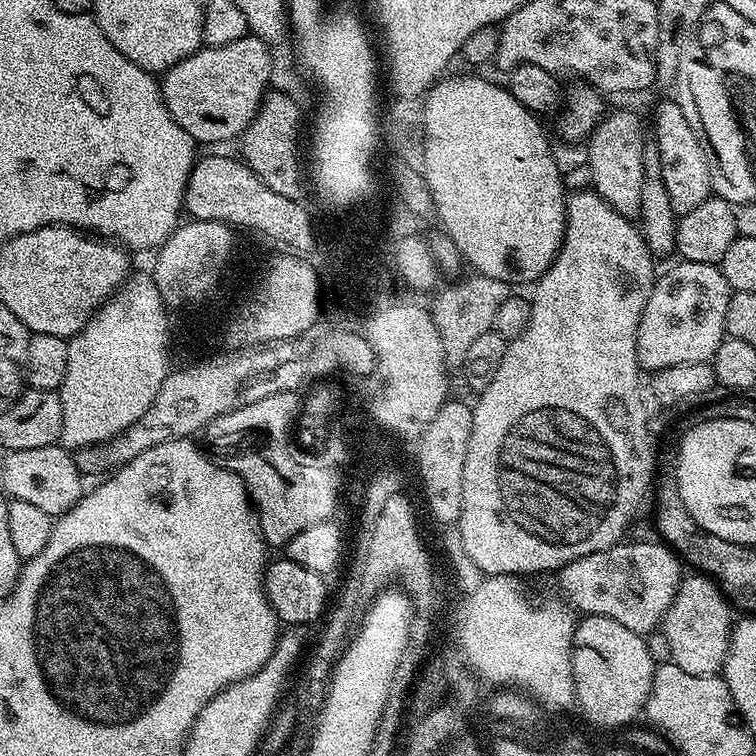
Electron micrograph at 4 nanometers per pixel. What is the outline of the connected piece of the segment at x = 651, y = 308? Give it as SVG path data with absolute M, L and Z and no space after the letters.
M686 260L676 262L665 276L664 273L657 275L656 282L650 290L650 298L646 302L646 310L642 310L642 318L638 322L636 353L641 369L654 373L666 366L678 366L682 362L711 361L718 346L726 338L726 309L732 294L733 291L726 282L724 272L715 264Z

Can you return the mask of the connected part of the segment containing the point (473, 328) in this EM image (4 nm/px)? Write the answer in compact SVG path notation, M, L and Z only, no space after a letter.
M465 275L455 282L449 283L452 284L449 288L442 289L443 287L441 287L435 293L436 301L430 304L432 321L442 338L444 363L449 366L463 365L466 350L470 350L474 338L493 331L494 318L502 307L502 302L506 302L506 298L510 295L510 286L506 282L489 276L471 275Z

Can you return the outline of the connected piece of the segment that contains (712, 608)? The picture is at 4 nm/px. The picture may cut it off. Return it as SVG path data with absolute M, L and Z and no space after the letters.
M703 574L691 575L681 579L674 600L664 615L662 630L666 634L666 642L670 642L673 664L686 670L686 674L714 676L723 669L728 656L734 612L724 593L717 588L715 580Z

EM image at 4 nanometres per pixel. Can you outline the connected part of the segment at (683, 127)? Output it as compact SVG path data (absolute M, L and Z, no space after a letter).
M668 98L657 106L654 138L658 142L658 154L662 158L662 178L670 193L670 206L674 206L678 214L683 214L694 210L694 206L699 206L701 202L706 202L712 192L710 166L698 142L698 134L690 130L690 122L686 122L675 99Z

